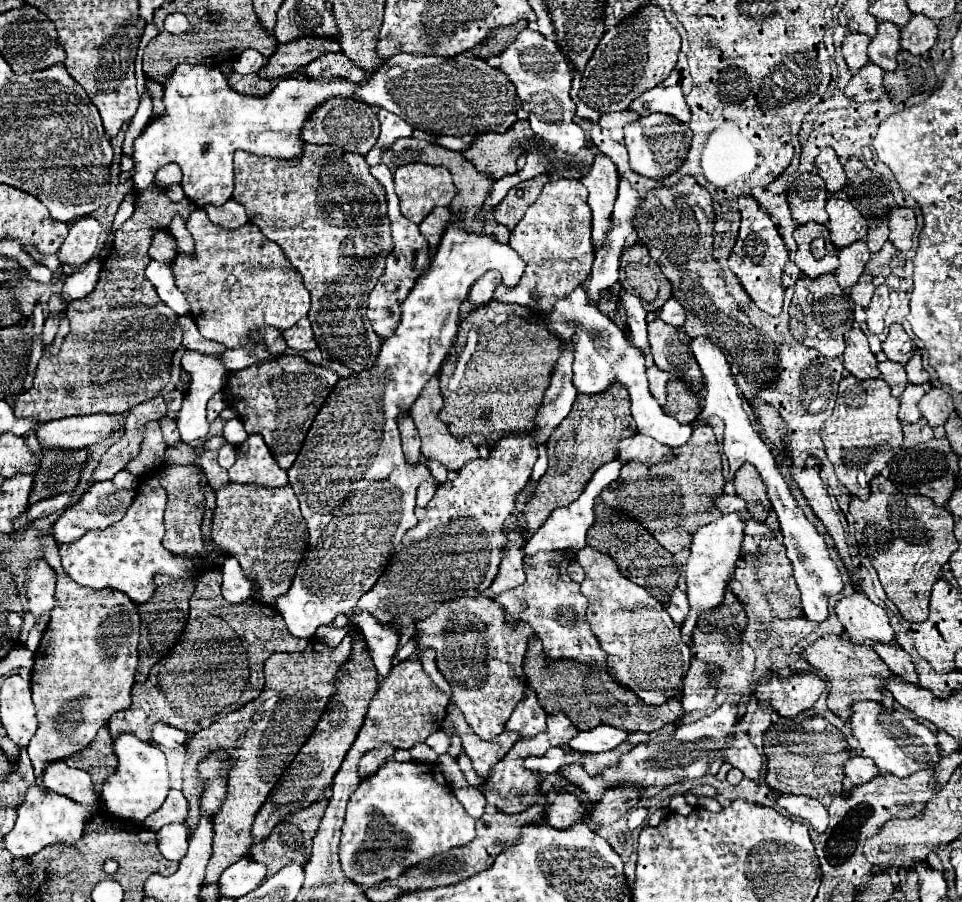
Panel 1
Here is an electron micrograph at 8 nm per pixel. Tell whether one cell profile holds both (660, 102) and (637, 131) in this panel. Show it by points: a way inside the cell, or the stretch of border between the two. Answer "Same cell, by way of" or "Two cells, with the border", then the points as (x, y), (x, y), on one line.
Two cells, with the border (640, 117), (650, 116), (652, 113), (663, 113), (668, 114), (673, 118), (676, 118), (678, 121), (681, 121), (682, 123), (688, 123)

